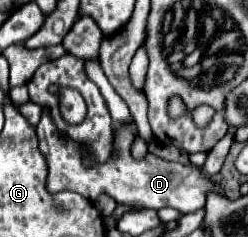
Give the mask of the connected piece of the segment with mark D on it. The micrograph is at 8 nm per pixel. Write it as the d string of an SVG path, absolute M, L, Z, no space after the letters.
M43 108L41 120L37 124L37 136L39 136L39 148L43 148L43 154L47 156L49 164L49 176L47 176L47 188L51 194L57 194L61 190L73 190L85 196L87 200L97 200L101 194L107 194L117 204L129 204L137 208L177 208L183 214L195 212L205 206L205 194L207 192L221 192L207 176L203 176L201 170L189 168L177 162L167 162L163 158L157 158L155 154L147 152L145 158L135 160L131 154L131 146L137 136L137 124L117 124L113 130L113 152L107 162L91 164L87 166L87 150L89 146L85 142L73 140L65 134L61 134L51 120L49 108Z

